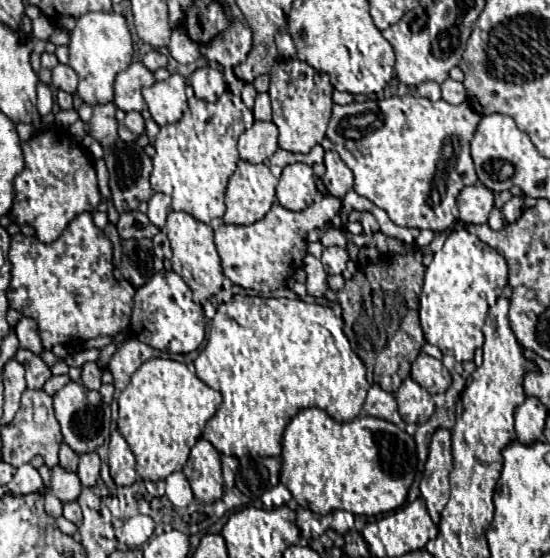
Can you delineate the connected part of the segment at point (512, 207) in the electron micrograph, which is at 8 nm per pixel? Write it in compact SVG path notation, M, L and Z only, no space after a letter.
M513 197L509 203L505 203L503 205L503 215L505 215L505 221L507 223L513 223L513 221L517 221L519 219L519 213L523 211L523 201L521 201L521 197Z

